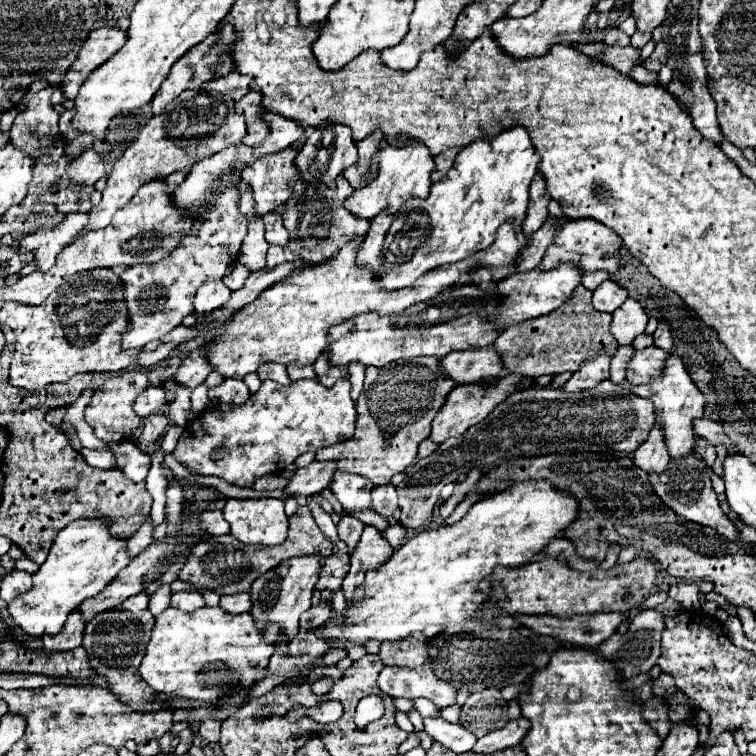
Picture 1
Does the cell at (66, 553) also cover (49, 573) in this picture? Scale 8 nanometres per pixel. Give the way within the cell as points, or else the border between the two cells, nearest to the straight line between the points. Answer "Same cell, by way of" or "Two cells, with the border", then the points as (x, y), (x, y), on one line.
Same cell, by way of (59, 565)

